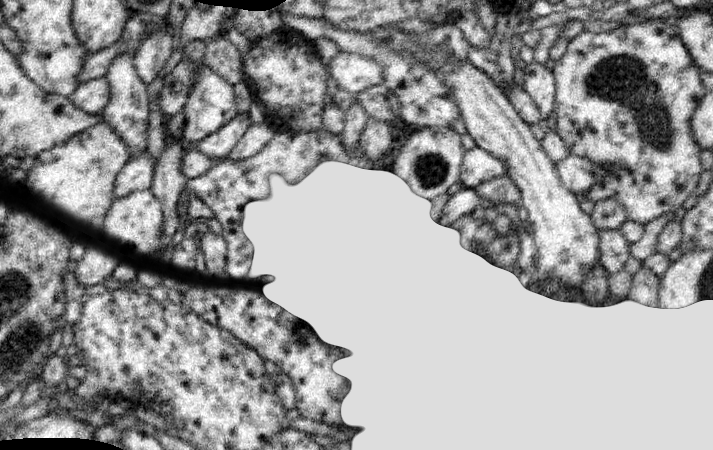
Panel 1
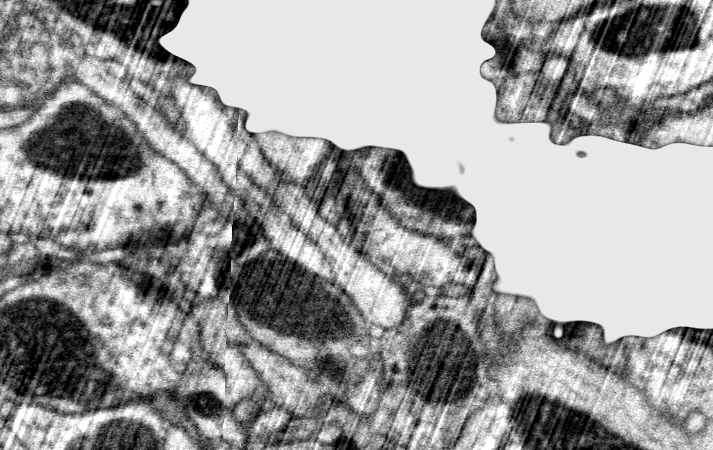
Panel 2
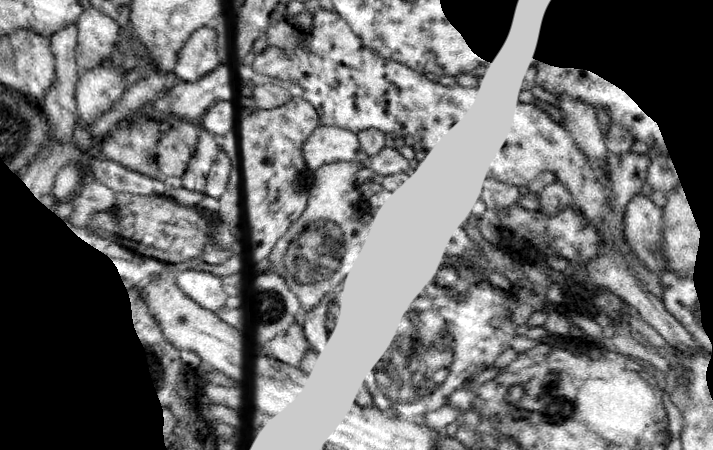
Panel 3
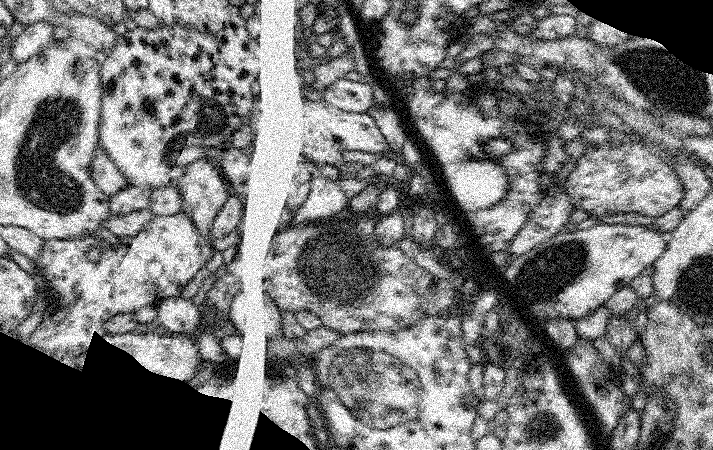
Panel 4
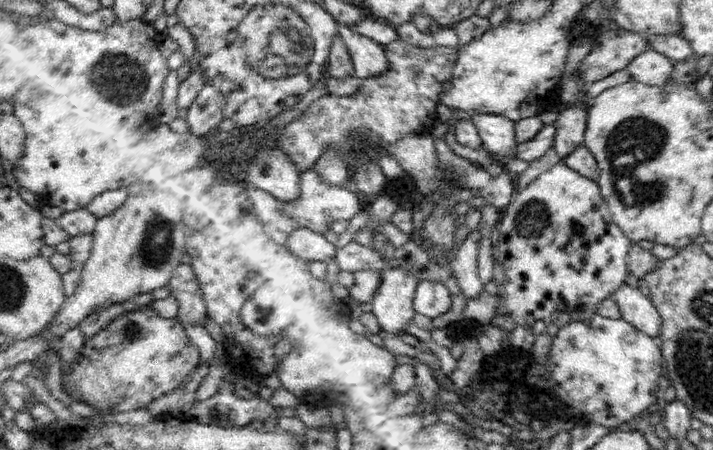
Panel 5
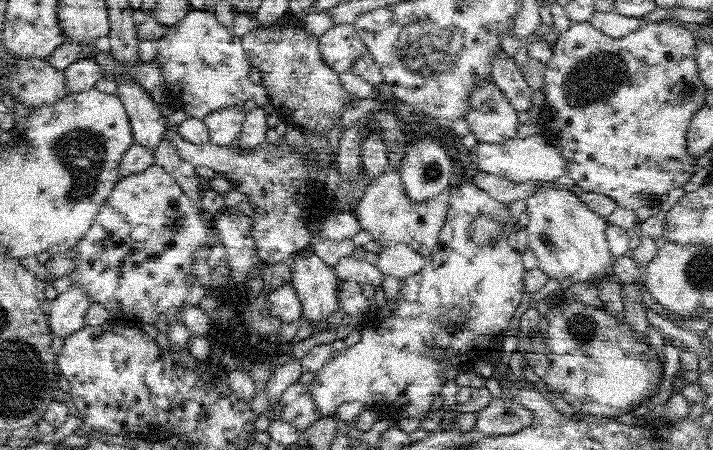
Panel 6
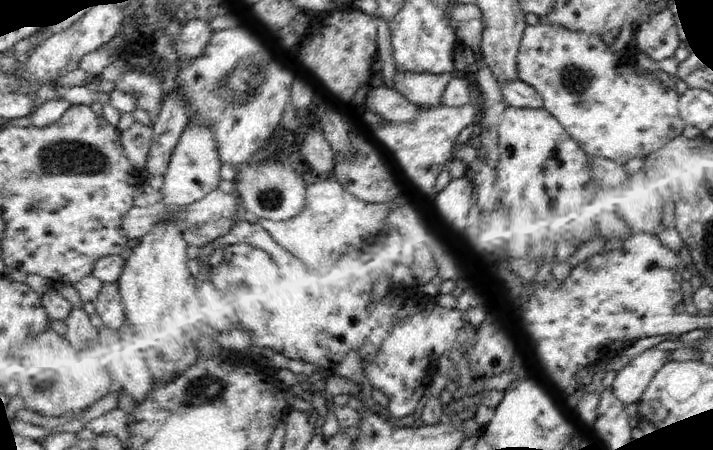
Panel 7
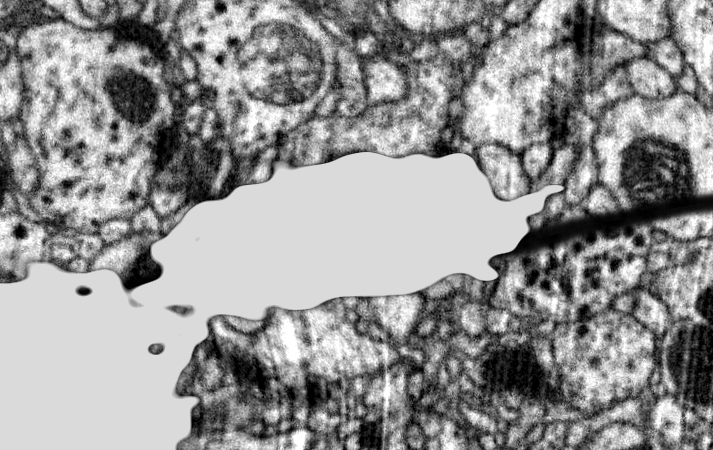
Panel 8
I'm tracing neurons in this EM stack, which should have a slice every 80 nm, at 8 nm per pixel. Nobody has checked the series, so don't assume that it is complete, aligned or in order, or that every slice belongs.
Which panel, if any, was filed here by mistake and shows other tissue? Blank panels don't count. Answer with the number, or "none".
2

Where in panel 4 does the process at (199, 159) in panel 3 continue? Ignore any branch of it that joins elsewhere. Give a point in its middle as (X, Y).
(203, 194)

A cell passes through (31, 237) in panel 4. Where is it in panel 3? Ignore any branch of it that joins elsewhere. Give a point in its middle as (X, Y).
(97, 29)

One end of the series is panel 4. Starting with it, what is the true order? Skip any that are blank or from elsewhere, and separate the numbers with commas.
4, 8, 5, 6, 7, 1, 3

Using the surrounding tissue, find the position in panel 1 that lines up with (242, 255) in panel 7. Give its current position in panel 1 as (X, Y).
(472, 234)

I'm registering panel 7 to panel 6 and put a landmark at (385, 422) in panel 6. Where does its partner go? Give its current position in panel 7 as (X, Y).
(430, 400)

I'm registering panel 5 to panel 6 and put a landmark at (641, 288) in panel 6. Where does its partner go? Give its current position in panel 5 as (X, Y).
(64, 296)

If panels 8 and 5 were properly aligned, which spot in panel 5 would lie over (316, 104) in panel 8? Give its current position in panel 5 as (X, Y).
(311, 80)

